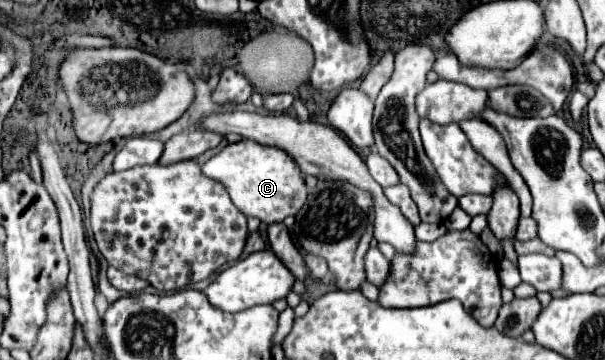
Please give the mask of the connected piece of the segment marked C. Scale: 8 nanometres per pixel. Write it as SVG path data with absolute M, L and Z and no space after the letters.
M255 141L227 143L217 155L213 155L203 167L203 175L225 185L231 201L245 217L257 217L261 223L281 223L285 217L295 215L305 199L307 187L295 161L283 151Z

